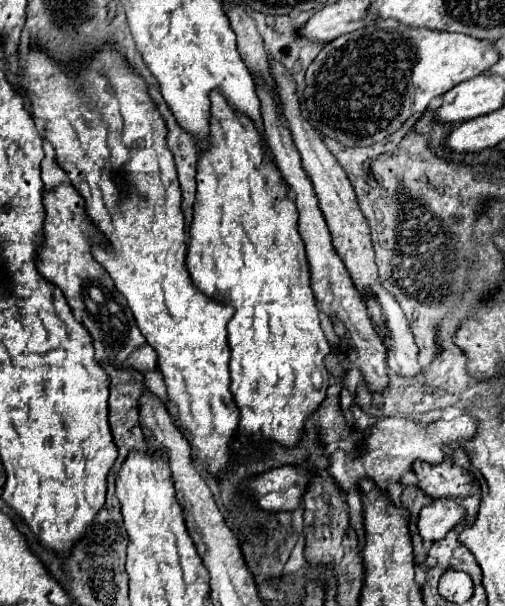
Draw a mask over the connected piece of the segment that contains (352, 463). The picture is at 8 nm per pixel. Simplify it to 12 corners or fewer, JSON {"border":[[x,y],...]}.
{"border":[[466,412],[450,422],[384,418],[348,456],[330,456],[344,492],[370,478],[396,484],[416,460],[438,464],[476,434]]}

